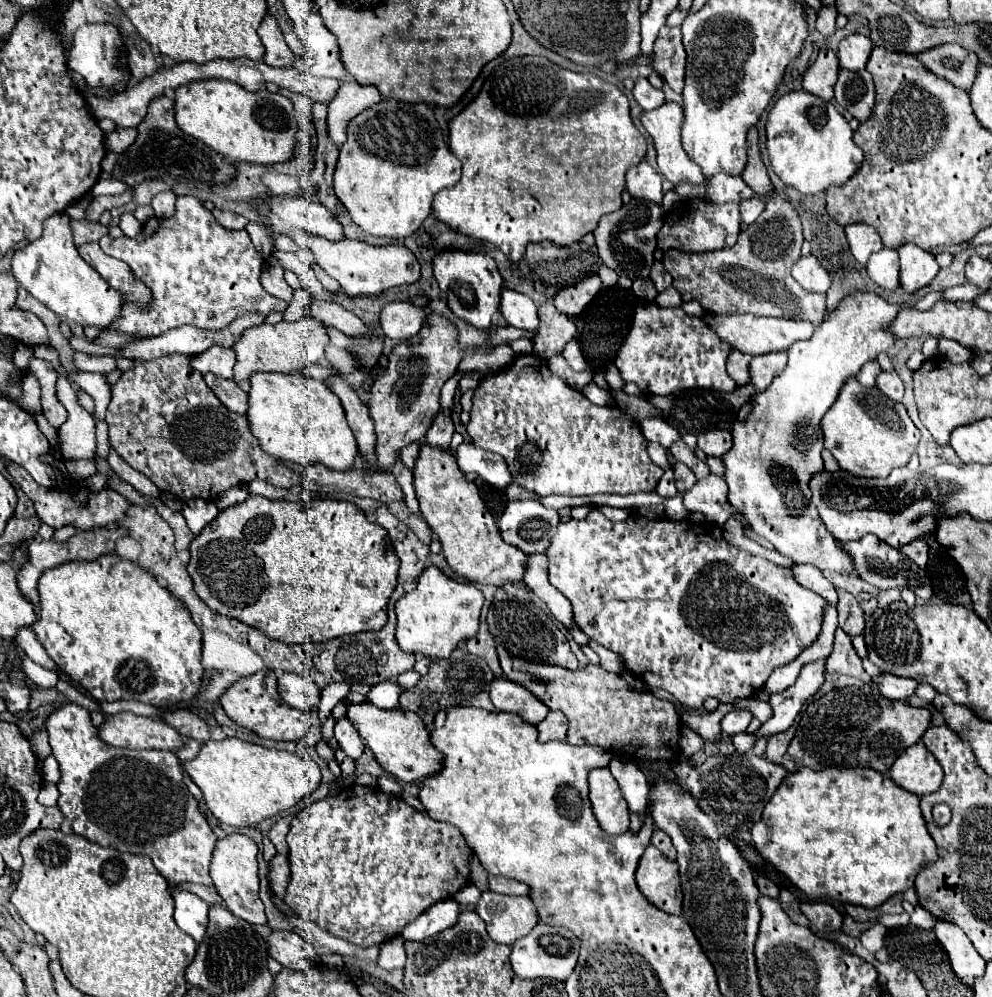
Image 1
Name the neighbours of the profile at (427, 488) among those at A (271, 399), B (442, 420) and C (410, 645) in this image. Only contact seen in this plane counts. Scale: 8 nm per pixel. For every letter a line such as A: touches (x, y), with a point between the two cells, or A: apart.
A: apart
B: touches (436, 447)
C: touches (467, 581)

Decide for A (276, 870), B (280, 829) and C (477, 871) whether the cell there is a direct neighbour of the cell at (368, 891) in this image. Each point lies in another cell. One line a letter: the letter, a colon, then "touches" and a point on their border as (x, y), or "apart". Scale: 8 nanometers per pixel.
A: touches (290, 876)
B: touches (287, 833)
C: touches (469, 868)

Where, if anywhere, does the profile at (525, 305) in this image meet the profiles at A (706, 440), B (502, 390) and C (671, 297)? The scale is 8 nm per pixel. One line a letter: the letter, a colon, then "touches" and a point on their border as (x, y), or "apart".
A: apart
B: apart
C: apart

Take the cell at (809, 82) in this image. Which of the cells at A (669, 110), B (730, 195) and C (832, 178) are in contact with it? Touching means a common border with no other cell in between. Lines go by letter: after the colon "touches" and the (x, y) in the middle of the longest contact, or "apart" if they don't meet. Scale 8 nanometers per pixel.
A: apart
B: apart
C: touches (817, 96)

